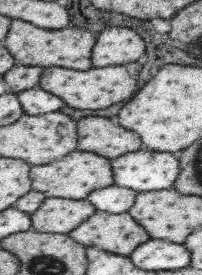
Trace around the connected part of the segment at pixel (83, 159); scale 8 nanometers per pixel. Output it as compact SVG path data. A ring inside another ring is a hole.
M73 151L61 161L53 161L49 165L31 166L31 181L33 189L45 193L45 197L63 197L63 199L85 199L91 191L107 187L113 183L113 171L111 171L111 161L107 157L95 155L95 153L85 153L85 151Z

